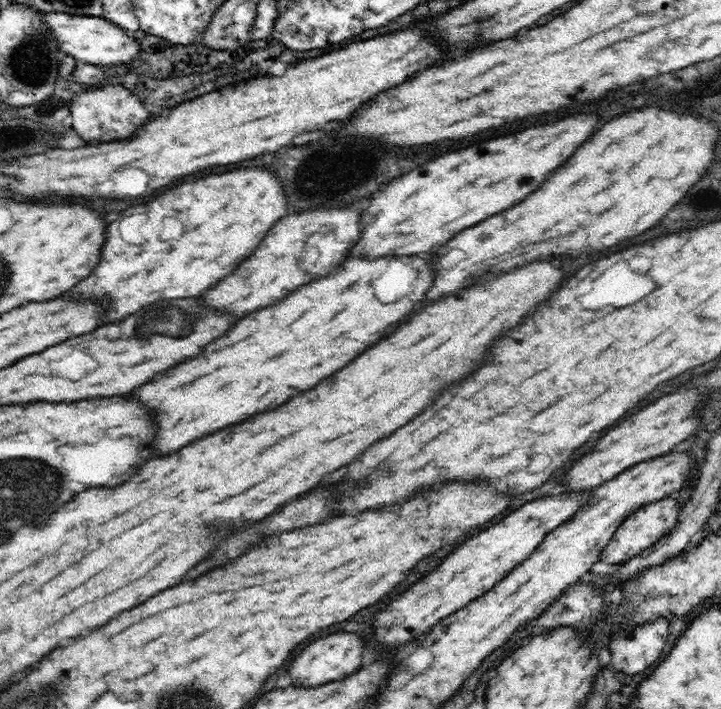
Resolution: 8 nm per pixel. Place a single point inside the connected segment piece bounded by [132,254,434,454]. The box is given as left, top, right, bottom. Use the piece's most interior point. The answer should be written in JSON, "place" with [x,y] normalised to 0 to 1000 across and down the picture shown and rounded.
{"place":[374,502]}

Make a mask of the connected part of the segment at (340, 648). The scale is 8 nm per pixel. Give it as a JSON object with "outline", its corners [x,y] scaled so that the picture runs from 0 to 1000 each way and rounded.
{"outline":[[[472,891],[472,894],[460,894],[455,900],[438,903],[430,911],[424,911],[408,931],[405,939],[399,945],[408,968],[444,968],[460,959],[474,959],[483,951],[491,951],[499,942],[499,925],[505,922],[505,900],[499,894],[488,894],[488,891]]]}

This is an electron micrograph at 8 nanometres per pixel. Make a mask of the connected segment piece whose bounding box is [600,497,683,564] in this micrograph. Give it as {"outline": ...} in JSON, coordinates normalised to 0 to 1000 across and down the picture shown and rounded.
{"outline":[[[921,701],[911,707],[903,707],[902,711],[890,712],[890,717],[885,717],[882,722],[878,722],[872,729],[868,729],[868,733],[863,735],[849,762],[835,776],[832,791],[843,795],[861,795],[903,772],[935,745],[935,739],[940,736],[940,725],[943,725],[946,712],[947,708],[931,701]]]}

